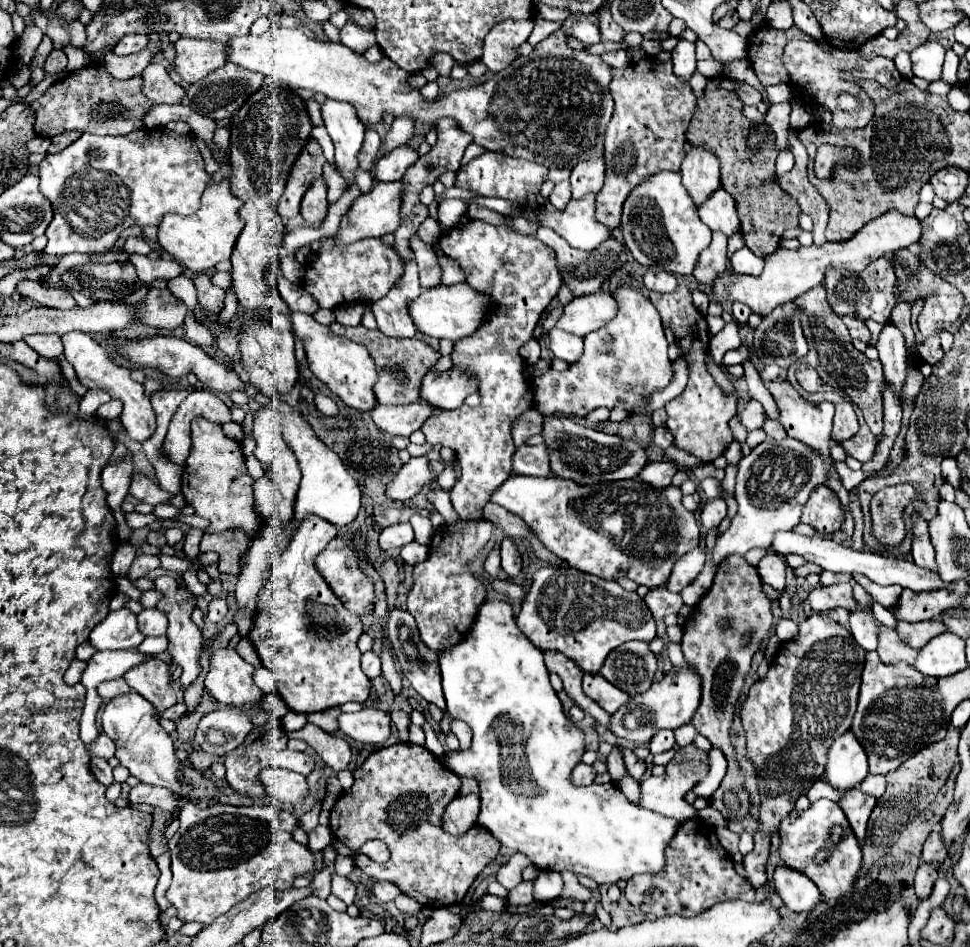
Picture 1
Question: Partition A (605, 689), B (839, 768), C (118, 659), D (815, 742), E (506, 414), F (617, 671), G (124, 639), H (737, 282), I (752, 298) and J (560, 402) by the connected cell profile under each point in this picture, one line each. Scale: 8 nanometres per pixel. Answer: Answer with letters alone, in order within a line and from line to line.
A
B
C
D
E
F
G
H I
J

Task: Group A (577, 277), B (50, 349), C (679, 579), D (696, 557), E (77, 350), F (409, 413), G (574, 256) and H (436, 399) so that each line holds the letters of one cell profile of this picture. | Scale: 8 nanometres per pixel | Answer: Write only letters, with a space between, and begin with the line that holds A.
A G
B
C D
E
F
H

